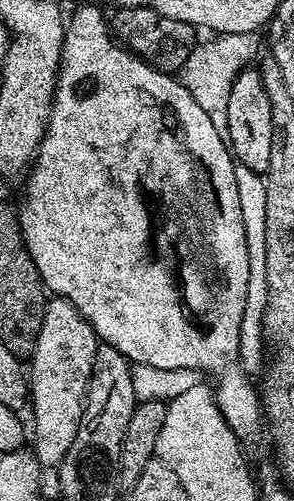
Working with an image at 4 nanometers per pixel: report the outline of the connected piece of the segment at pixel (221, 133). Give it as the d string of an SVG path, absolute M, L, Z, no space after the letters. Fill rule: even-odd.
M255 33L215 34L206 37L188 53L188 61L184 61L180 72L180 82L186 86L188 93L192 93L192 101L208 113L212 125L216 125L216 133L220 141L229 144L228 137L228 93L232 93L232 83L242 71L251 66L250 63L258 55L258 38Z

